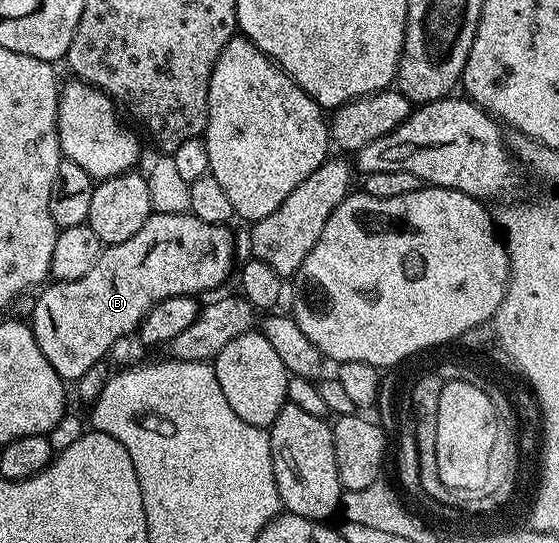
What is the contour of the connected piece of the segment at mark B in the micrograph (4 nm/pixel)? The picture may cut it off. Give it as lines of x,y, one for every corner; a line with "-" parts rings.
190,212
186,214
152,213
141,224
141,228
129,240
121,244
106,247
99,255
93,268
85,272
77,280
68,282
52,281
38,291
39,299
31,310
29,325
37,340
37,348
45,355
45,360
53,364
53,368
64,380
74,380
85,376
93,364
104,361
114,342
122,340
126,334
134,335
138,331
141,320
161,300
169,300
169,296
190,294
203,296
206,290
215,290
227,277
232,277
236,265
237,251
235,234
227,231
226,225
205,224
205,220
197,220

